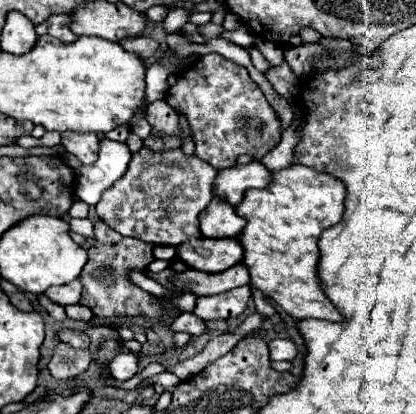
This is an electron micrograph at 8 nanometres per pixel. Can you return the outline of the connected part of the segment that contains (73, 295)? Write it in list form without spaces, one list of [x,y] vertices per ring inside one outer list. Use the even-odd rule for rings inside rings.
[[[72,280],[70,284],[48,288],[44,294],[46,294],[52,302],[56,302],[56,304],[60,304],[60,306],[68,306],[68,304],[80,302],[80,292],[82,292],[80,280]]]

